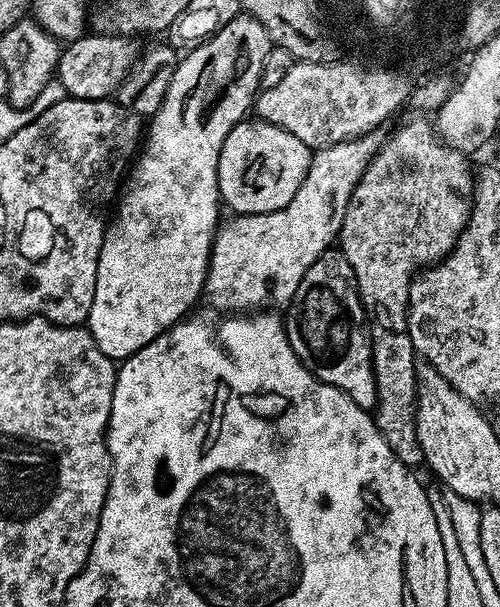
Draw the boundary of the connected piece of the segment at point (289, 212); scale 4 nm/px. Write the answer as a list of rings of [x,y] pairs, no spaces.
[[[377,130],[362,134],[354,140],[343,140],[315,149],[298,194],[294,194],[286,206],[257,216],[236,214],[231,217],[232,224],[221,223],[212,242],[212,257],[208,260],[208,273],[202,293],[203,299],[208,299],[209,306],[217,308],[220,314],[248,314],[263,309],[268,299],[281,306],[291,304],[298,290],[298,282],[302,282],[302,274],[306,274],[316,259],[337,243],[342,218],[346,214],[348,199],[354,194],[354,186],[358,186],[362,174],[368,169],[368,163],[384,147],[385,139],[385,133]]]

